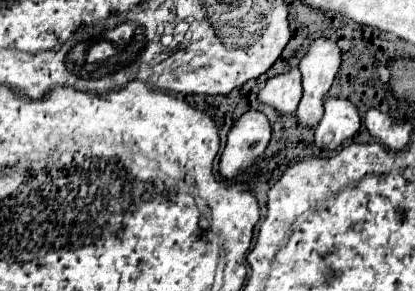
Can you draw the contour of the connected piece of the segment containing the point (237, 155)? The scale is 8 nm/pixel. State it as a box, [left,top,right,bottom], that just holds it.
[221,112,271,178]

